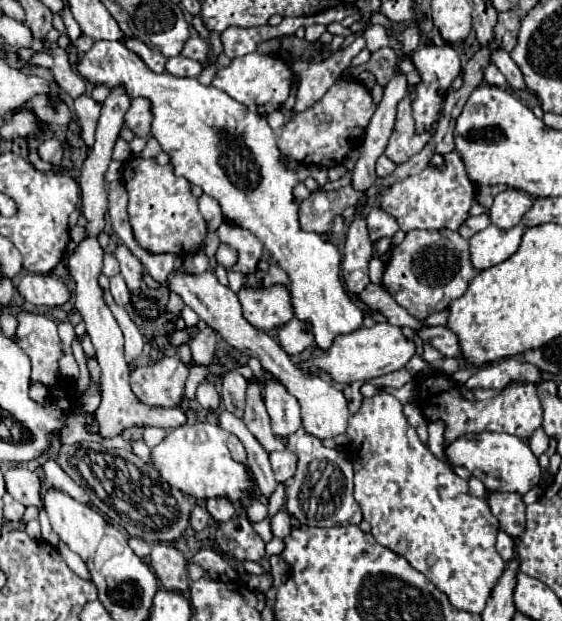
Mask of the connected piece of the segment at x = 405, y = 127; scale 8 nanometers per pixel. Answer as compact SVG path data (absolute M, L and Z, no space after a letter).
M410 92L410 96L402 98L398 102L396 108L396 124L394 124L394 132L390 136L390 142L386 146L386 156L394 162L394 164L404 164L408 162L414 154L418 154L428 140L432 138L434 130L424 132L424 134L416 134L414 132L414 120L412 120L412 108L410 102L414 98L414 92Z

